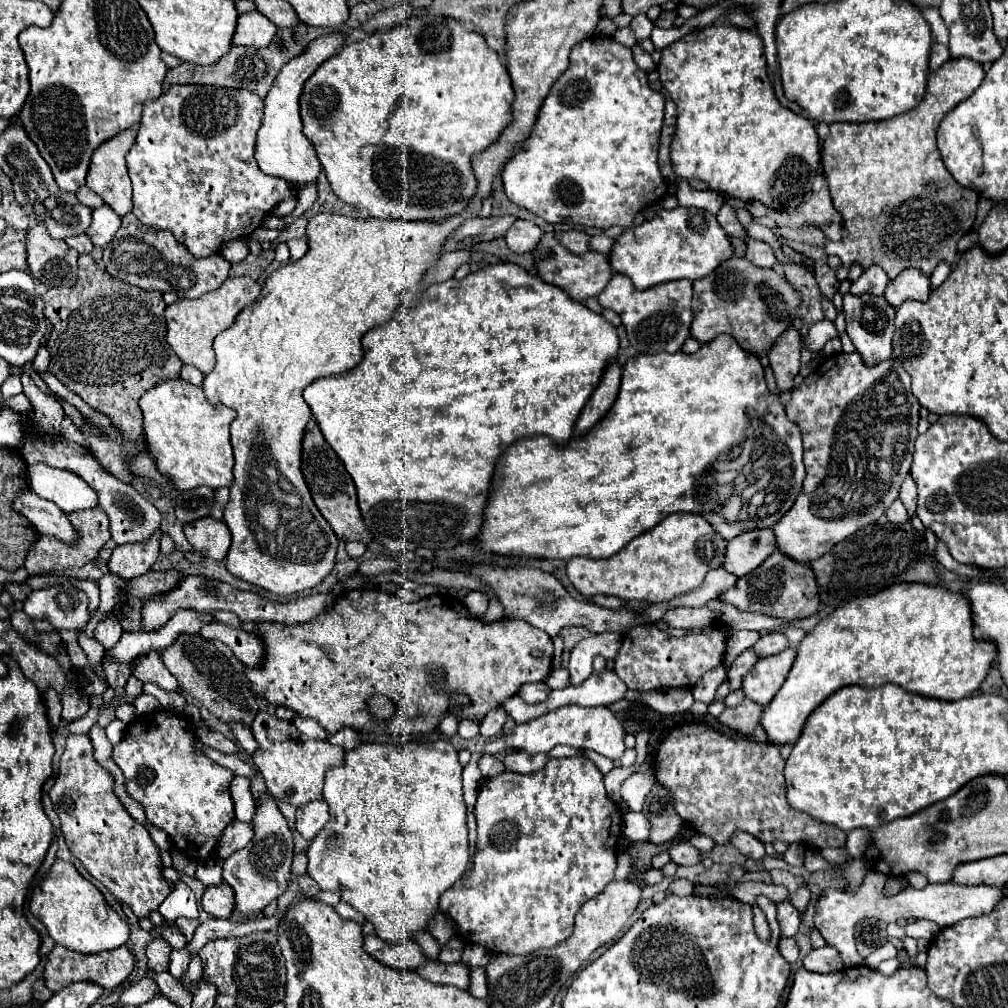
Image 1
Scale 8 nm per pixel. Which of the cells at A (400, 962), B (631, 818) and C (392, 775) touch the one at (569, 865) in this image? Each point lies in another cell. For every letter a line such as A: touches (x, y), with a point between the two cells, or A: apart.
A: apart
B: touches (622, 823)
C: touches (445, 891)

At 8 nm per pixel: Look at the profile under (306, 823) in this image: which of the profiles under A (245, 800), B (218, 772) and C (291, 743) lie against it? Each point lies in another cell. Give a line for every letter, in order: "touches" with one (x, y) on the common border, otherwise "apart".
A: apart
B: apart
C: touches (310, 801)

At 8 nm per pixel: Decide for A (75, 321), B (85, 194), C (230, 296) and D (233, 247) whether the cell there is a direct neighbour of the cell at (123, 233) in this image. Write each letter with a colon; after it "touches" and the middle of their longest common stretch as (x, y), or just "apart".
A: touches (130, 284)
B: apart
C: touches (205, 292)
D: touches (225, 257)

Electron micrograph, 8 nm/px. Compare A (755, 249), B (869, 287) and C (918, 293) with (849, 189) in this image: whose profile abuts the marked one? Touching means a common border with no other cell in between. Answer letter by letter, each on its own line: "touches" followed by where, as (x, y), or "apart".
A: apart
B: touches (880, 268)
C: touches (911, 268)

